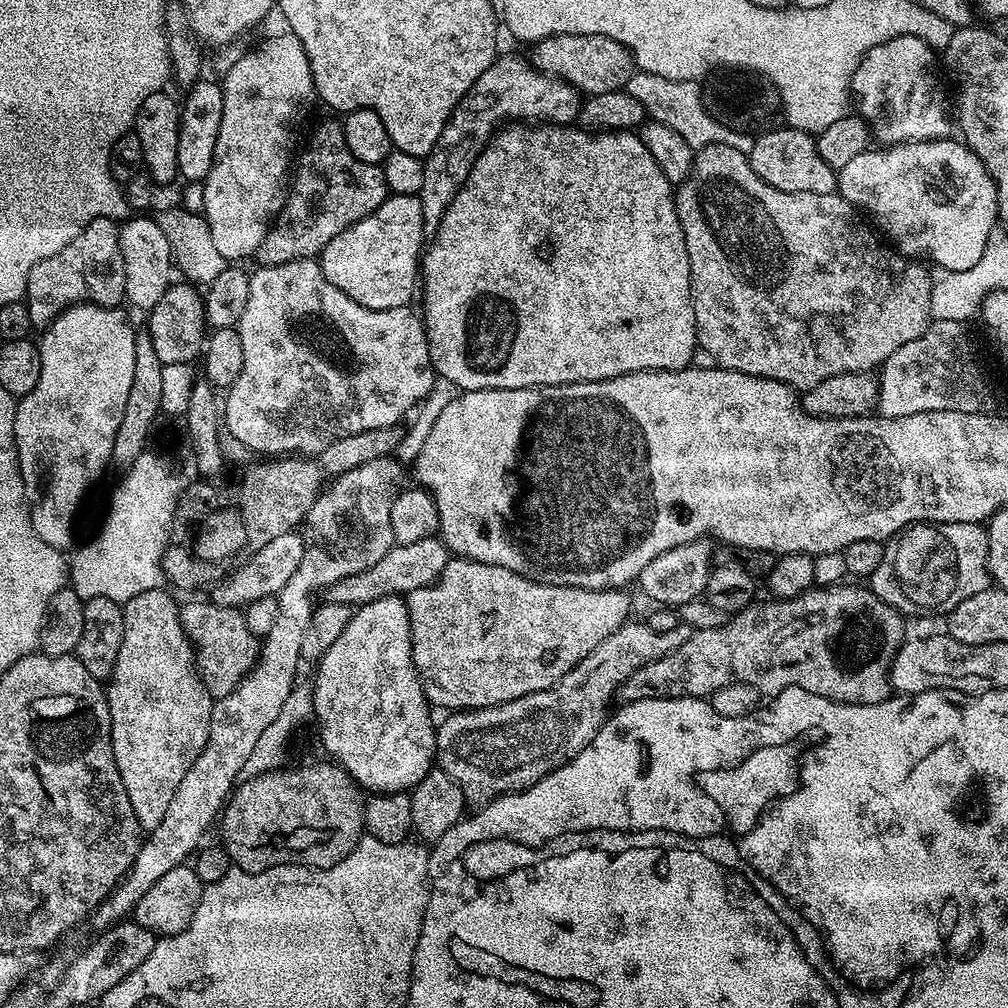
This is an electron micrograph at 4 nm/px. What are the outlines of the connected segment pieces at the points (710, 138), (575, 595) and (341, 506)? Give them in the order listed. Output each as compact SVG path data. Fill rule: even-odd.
M636 70L627 80L624 91L643 106L645 113L655 123L674 130L694 150L702 149L706 145L724 144L747 154L753 148L754 138L748 136L749 133L730 129L708 115L704 106L703 87L699 81L666 79L660 75Z
M463 558L449 559L446 570L439 573L433 579L432 584L409 592L406 596L408 621L412 631L412 657L414 658L416 672L420 675L420 680L424 684L424 697L428 699L428 703L433 709L467 710L469 708L498 706L510 702L514 698L522 698L531 692L546 690L550 686L554 686L571 668L575 668L576 664L590 655L607 636L614 634L618 629L629 623L628 611L631 610L632 604L628 601L626 593L627 591L624 590L595 592L585 588L563 588L553 584L539 584L533 580L527 580L524 576L514 574L502 566L490 566L477 560L465 560Z
M391 455L379 456L374 458L374 462L354 466L354 470L335 477L329 483L332 485L329 488L327 485L321 491L320 497L314 502L314 506L306 517L306 528L308 524L309 530L312 531L312 540L310 536L310 543L305 547L304 557L294 574L294 578L290 578L290 582L286 582L286 586L282 586L282 590L278 594L276 621L272 629L266 634L256 667L248 673L248 677L229 696L213 703L210 734L202 754L193 762L190 770L186 770L186 778L182 778L182 782L170 802L170 810L166 810L166 818L162 818L160 825L147 833L146 839L141 843L140 853L136 855L136 861L128 869L127 876L116 885L108 899L92 913L90 924L93 924L96 930L107 930L112 925L121 923L127 917L124 915L127 912L129 915L135 909L136 904L142 898L142 894L146 894L146 890L150 890L150 886L154 886L154 882L158 882L158 878L162 878L162 874L181 867L187 861L184 859L188 855L189 859L201 847L202 841L200 839L207 834L208 827L211 824L213 827L217 823L228 797L237 787L239 771L245 765L246 758L249 758L250 754L253 753L259 734L266 726L270 725L272 720L278 718L280 707L286 700L286 696L290 694L292 683L297 678L298 669L301 667L298 658L300 643L303 642L308 627L313 627L314 624L312 595L315 592L323 593L331 584L336 584L347 576L354 576L362 570L370 570L370 566L382 562L382 558L386 558L386 554L394 547L392 531L390 530L390 506L398 495L396 483L400 480L400 464L392 459L396 458Z

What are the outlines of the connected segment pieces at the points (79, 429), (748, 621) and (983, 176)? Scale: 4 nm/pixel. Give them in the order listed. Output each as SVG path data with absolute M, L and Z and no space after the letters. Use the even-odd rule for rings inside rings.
M76 304L68 308L58 319L53 320L47 328L43 329L41 340L38 340L40 349L40 373L38 382L30 394L19 397L14 414L14 438L16 439L16 453L20 456L20 467L44 468L44 477L40 480L40 493L35 493L32 509L32 525L44 542L61 550L68 547L76 540L76 519L80 516L80 507L88 496L88 491L104 476L104 471L112 464L112 451L114 450L114 438L118 434L118 426L122 426L122 418L126 410L126 398L130 398L130 382L134 382L134 342L136 332L134 328L124 321L123 311L120 308L103 308L97 304Z
M841 582L835 586L813 586L808 591L798 594L789 600L777 600L768 598L765 604L753 602L746 608L740 609L735 613L725 625L718 626L714 629L702 629L693 631L689 635L686 642L682 642L682 646L678 646L670 654L666 654L662 658L658 658L654 662L650 662L646 666L642 666L638 670L634 670L634 674L630 674L630 678L626 678L626 682L620 685L618 693L619 699L624 704L633 704L639 700L674 700L679 696L695 696L697 698L711 697L713 692L718 691L722 686L730 686L731 684L749 684L758 689L761 694L775 694L783 692L786 688L801 688L810 694L818 694L827 700L835 700L837 704L880 704L883 700L889 699L890 696L890 669L892 660L896 657L896 652L905 643L904 641L904 620L883 600L880 596L875 596L868 588L855 588L854 585L848 584L852 582Z
M952 139L918 141L916 143L896 144L892 147L876 146L871 150L858 153L850 162L846 162L846 166L838 169L838 194L846 203L851 204L853 208L859 210L861 213L869 212L876 219L877 225L875 224L875 227L891 241L895 251L909 258L923 258L925 261L933 260L938 267L944 268L940 270L948 274L970 270L970 266L974 266L974 262L978 262L978 258L982 258L982 254L988 245L990 234L998 224L996 214L996 187L990 178L990 174L982 166L978 154L974 154L968 149L967 144L961 142L959 139L956 139L957 141Z

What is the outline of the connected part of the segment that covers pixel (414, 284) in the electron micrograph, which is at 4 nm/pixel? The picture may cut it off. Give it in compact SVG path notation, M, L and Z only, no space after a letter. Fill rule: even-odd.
M389 195L388 199L378 206L366 218L354 222L338 238L331 240L318 257L322 274L342 294L370 310L390 310L411 305L412 291L418 288L418 267L422 262L422 249L426 244L424 215L419 195Z

